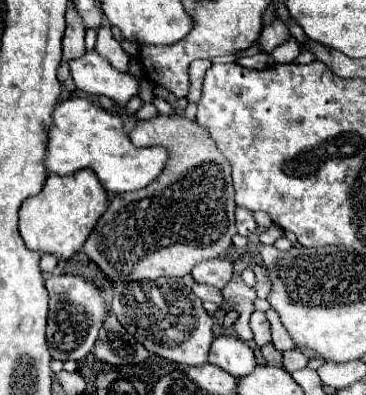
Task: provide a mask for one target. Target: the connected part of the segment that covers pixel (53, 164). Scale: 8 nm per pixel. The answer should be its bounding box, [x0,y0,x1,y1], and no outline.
[45,97,169,193]

